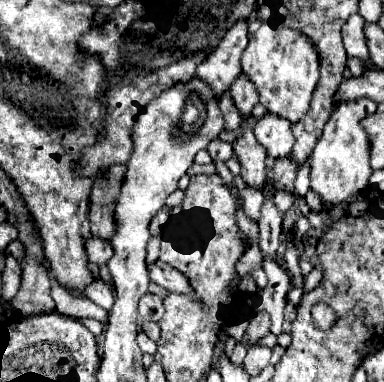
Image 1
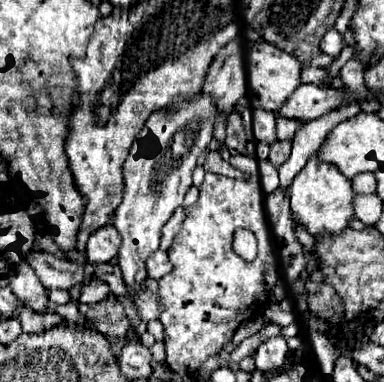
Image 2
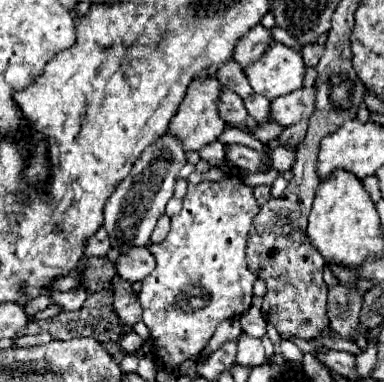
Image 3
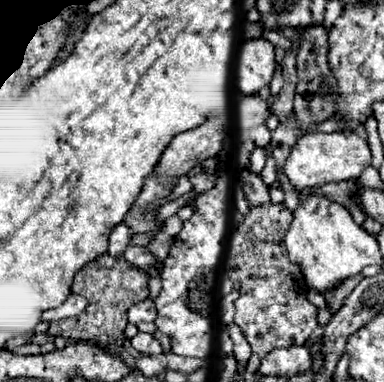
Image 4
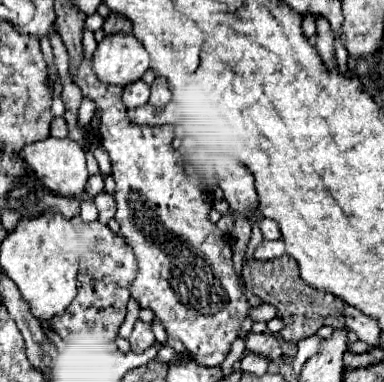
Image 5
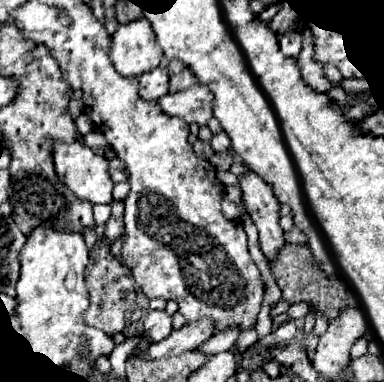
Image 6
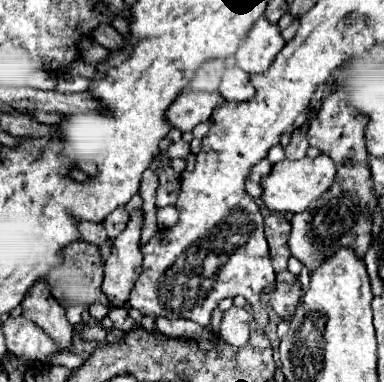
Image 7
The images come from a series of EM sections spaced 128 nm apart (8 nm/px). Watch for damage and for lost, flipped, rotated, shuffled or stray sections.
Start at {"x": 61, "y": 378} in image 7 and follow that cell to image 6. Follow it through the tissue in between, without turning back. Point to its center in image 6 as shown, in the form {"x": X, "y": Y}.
{"x": 365, "y": 370}

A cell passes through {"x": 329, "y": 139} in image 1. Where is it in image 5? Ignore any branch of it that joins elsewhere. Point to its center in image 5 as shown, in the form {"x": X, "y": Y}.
{"x": 40, "y": 257}

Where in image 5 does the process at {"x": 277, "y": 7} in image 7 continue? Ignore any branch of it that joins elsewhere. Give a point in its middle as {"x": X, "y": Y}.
{"x": 114, "y": 24}

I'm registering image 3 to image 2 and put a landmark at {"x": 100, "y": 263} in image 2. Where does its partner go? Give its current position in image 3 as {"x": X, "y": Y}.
{"x": 92, "y": 265}

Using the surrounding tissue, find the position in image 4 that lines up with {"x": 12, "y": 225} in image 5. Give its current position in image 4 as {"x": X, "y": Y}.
{"x": 356, "y": 224}

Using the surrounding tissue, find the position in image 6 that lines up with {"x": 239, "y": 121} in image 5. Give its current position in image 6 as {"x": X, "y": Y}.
{"x": 251, "y": 116}

